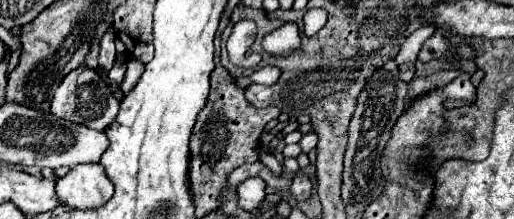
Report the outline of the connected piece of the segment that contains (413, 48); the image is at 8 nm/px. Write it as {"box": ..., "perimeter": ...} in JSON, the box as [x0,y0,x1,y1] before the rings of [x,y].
{"box":[396,26,434,64],"perimeter":[[[424,26],[424,28],[418,28],[416,32],[412,32],[402,43],[400,52],[396,56],[396,64],[404,64],[404,62],[414,62],[418,58],[418,52],[422,48],[422,44],[434,34],[434,28],[432,26]]]}

